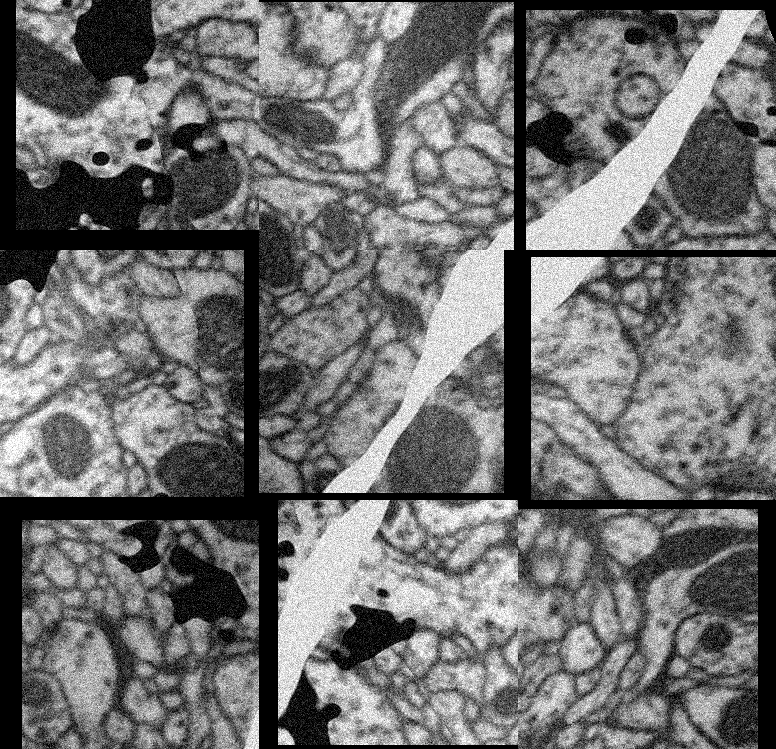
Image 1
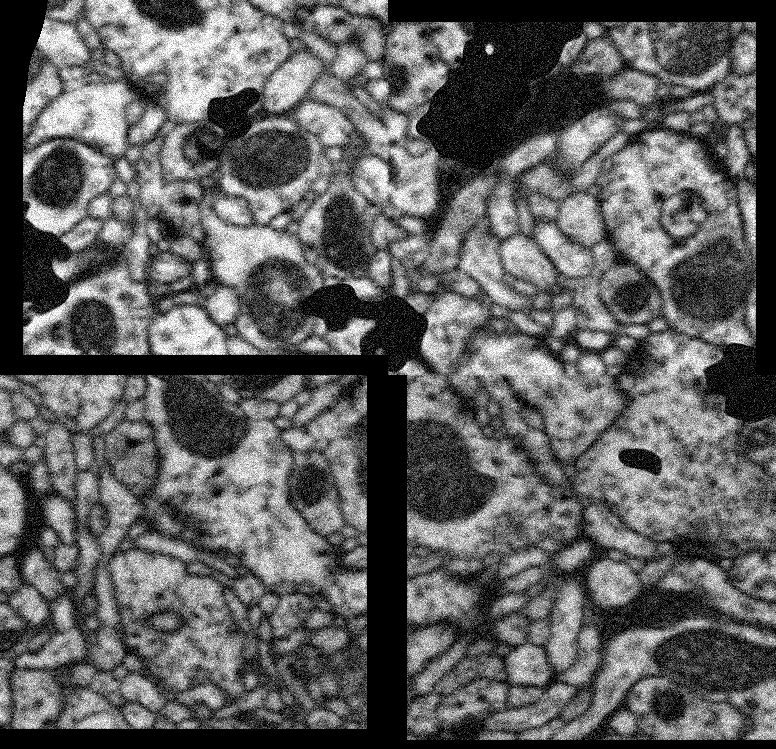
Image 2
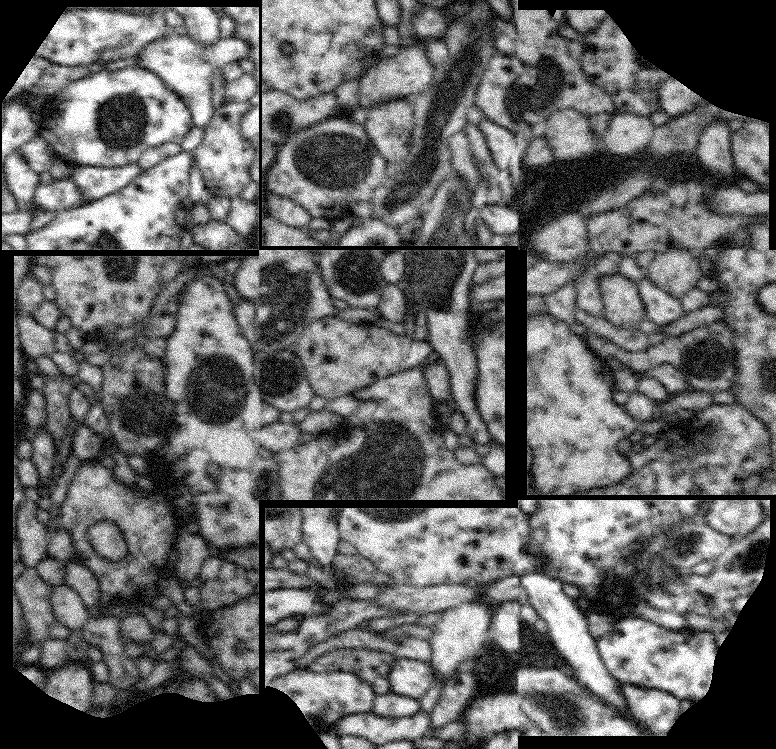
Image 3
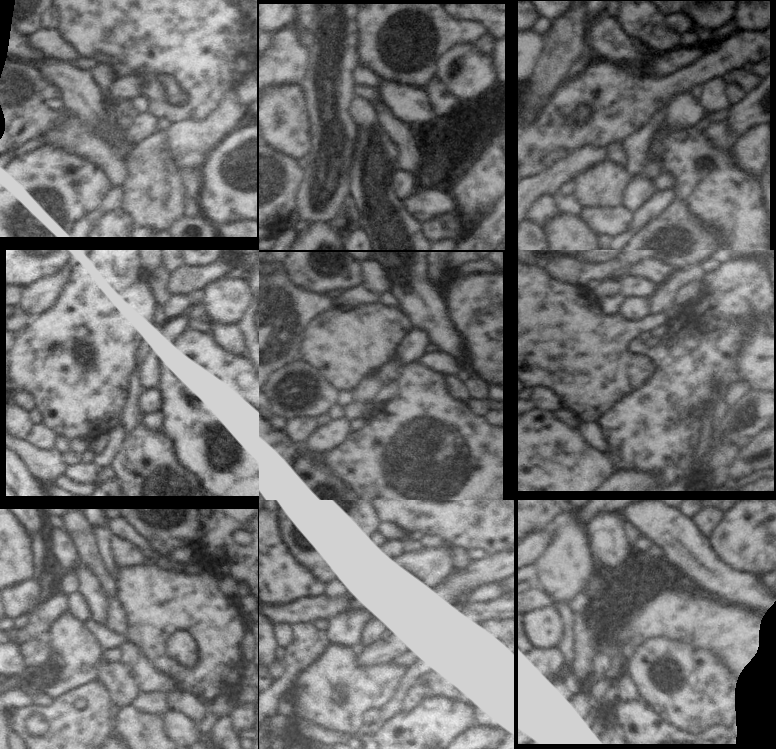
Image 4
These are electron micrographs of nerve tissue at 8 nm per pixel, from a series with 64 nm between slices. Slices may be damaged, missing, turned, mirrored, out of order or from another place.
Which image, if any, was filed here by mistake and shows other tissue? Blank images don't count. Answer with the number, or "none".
none

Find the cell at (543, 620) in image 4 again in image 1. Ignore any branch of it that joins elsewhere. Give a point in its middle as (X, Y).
(581, 650)

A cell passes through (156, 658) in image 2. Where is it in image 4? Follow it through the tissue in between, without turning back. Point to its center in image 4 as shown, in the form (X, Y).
(156, 602)

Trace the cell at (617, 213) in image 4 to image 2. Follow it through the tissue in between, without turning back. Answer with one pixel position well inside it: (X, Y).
(573, 260)

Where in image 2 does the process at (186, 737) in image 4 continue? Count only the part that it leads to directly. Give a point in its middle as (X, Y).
(137, 689)

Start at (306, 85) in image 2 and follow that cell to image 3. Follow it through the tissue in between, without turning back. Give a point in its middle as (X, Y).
(408, 73)

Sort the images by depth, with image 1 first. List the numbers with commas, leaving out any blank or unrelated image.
1, 2, 3, 4

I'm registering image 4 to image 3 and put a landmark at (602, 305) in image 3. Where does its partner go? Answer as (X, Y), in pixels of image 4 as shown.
(546, 246)

